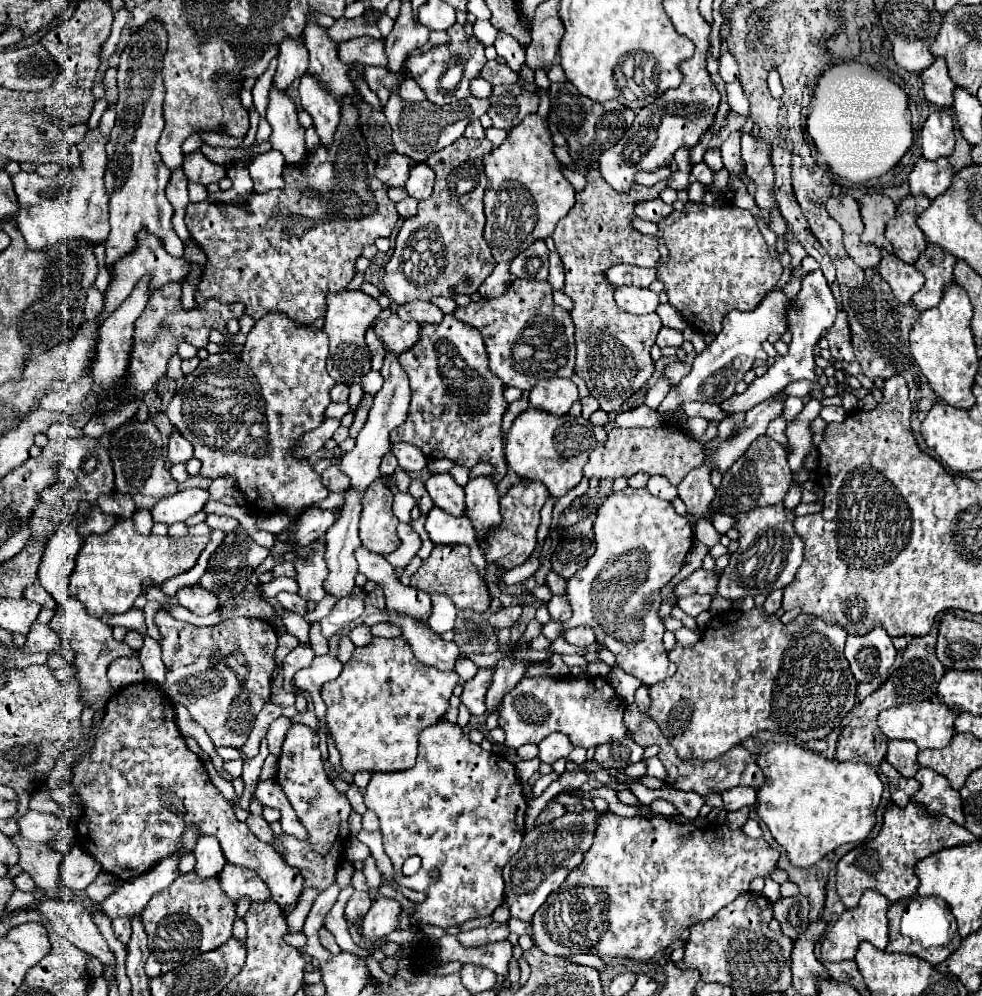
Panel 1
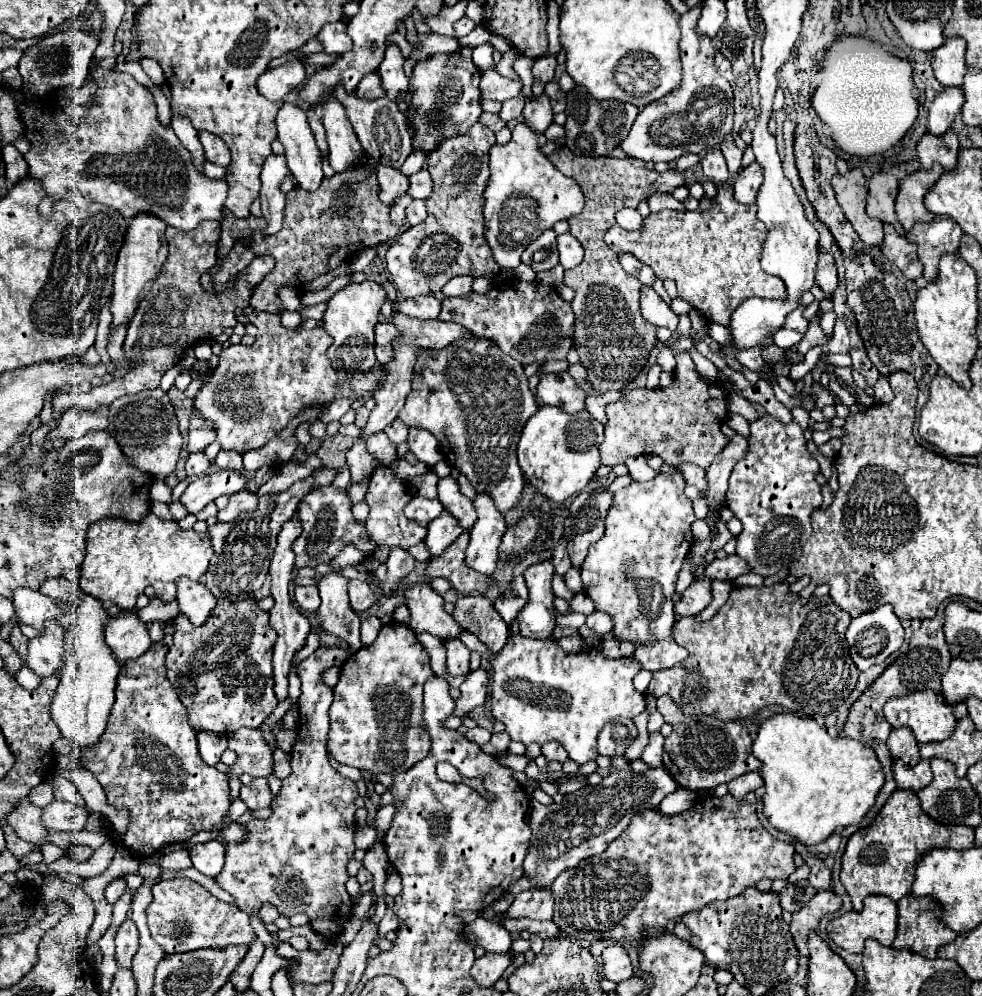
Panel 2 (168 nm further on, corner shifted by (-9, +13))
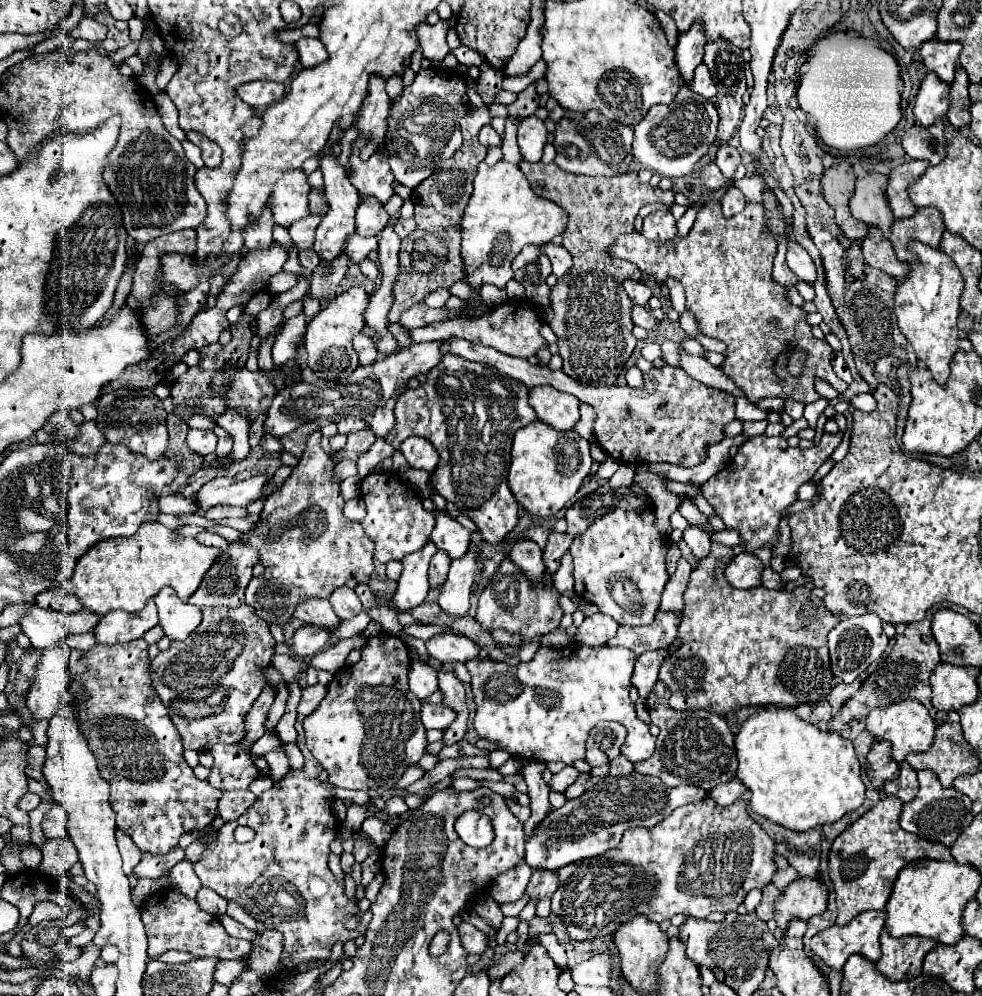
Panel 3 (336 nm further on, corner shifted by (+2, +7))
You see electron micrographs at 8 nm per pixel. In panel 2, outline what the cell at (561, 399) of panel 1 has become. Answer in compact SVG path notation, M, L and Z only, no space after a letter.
M568 372L542 374L536 394L542 400L542 404L556 406L568 414L576 414L584 410L586 394Z

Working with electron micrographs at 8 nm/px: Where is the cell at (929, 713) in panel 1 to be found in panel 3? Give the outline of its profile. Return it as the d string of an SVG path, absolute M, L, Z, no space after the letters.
M901 700L889 704L887 708L873 708L867 716L867 730L877 740L889 740L893 746L893 758L903 762L909 752L925 752L935 738L935 720L929 716L927 708L917 700Z

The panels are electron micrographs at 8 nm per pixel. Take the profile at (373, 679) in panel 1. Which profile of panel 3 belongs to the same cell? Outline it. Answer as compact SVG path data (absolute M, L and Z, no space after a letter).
M387 632L371 636L367 638L361 660L353 666L343 666L333 676L333 682L327 686L327 696L321 700L317 710L305 718L303 728L307 748L323 770L327 770L331 784L349 790L389 790L397 784L403 772L425 754L427 738L425 726L419 718L421 702L409 692L407 686L409 666L409 648L399 636Z

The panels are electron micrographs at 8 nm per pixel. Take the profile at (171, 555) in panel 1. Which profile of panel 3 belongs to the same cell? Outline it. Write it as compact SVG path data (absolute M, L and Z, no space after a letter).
M145 522L137 534L129 538L109 538L91 546L91 550L77 560L75 574L65 588L75 594L85 608L101 616L113 610L139 612L163 586L173 586L179 598L187 600L219 552L217 548L199 544L195 538L183 538L159 522Z

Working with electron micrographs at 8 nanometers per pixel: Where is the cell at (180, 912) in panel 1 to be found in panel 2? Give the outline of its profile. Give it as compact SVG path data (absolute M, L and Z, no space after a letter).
M188 878L162 880L152 888L154 900L148 906L148 928L152 940L164 948L166 954L190 952L200 948L224 948L230 944L250 946L256 938L250 918L234 904L226 904L212 896L204 886Z

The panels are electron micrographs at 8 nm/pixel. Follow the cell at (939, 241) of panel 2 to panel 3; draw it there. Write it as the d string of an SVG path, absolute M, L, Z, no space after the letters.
M919 208L911 218L895 220L889 240L899 260L911 266L917 266L917 254L909 250L909 242L919 240L927 246L939 248L943 232L945 232L945 226L941 222L941 214L935 208Z

